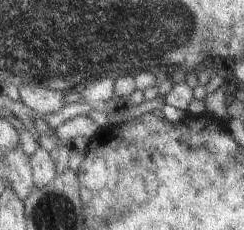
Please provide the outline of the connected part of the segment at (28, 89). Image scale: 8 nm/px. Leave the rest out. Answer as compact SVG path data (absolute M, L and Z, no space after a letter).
M26 84L18 88L20 100L24 106L30 108L30 112L38 112L40 116L46 114L56 114L60 112L60 108L64 106L62 98L64 92L58 90L46 90L46 86L34 86L34 84Z

